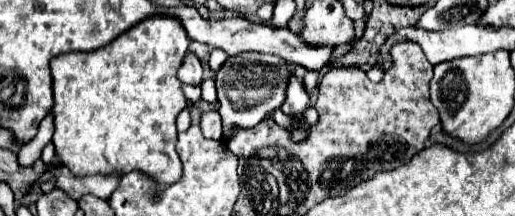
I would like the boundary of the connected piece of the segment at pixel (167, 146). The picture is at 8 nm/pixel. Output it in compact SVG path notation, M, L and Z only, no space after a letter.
M149 16L117 36L103 48L91 52L67 52L51 60L53 76L53 144L61 164L75 176L91 174L127 174L141 170L161 184L173 184L181 178L181 160L175 152L177 128L175 118L185 108L187 100L181 92L177 70L189 48L189 36L175 16Z

